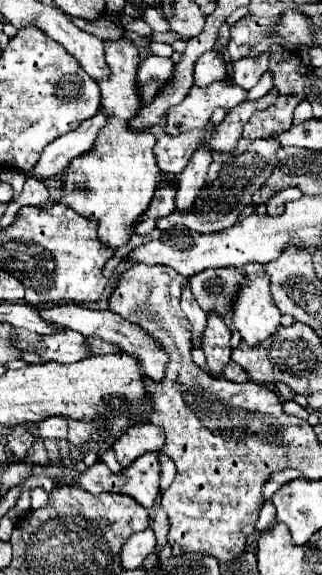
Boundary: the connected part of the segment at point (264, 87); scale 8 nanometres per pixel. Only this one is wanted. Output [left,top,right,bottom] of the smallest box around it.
[247,70,273,100]

